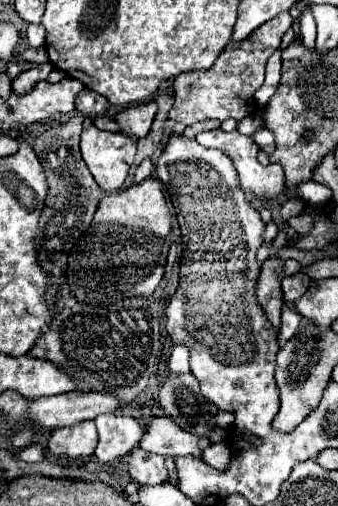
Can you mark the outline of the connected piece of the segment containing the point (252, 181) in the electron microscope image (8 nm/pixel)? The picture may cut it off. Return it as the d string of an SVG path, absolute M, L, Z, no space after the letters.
M220 128L216 130L208 130L208 132L202 132L196 136L196 140L202 144L202 146L208 146L208 148L218 148L222 150L224 154L230 156L230 160L234 162L236 170L238 170L238 178L240 178L240 188L244 192L252 192L254 196L258 198L276 198L278 194L282 194L284 190L284 170L280 164L270 164L270 166L262 166L258 162L258 146L256 142L250 138L250 136L244 136L240 134L238 130L234 132L222 132Z

